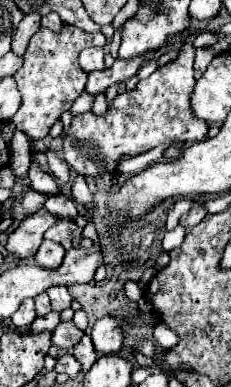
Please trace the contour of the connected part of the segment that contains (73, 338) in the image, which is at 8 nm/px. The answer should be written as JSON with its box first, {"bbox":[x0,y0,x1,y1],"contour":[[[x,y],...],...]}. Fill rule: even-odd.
{"bbox":[52,322,84,348],"contour":[[[60,322],[52,332],[52,344],[58,348],[72,348],[82,340],[84,332],[74,326],[74,322]]]}

